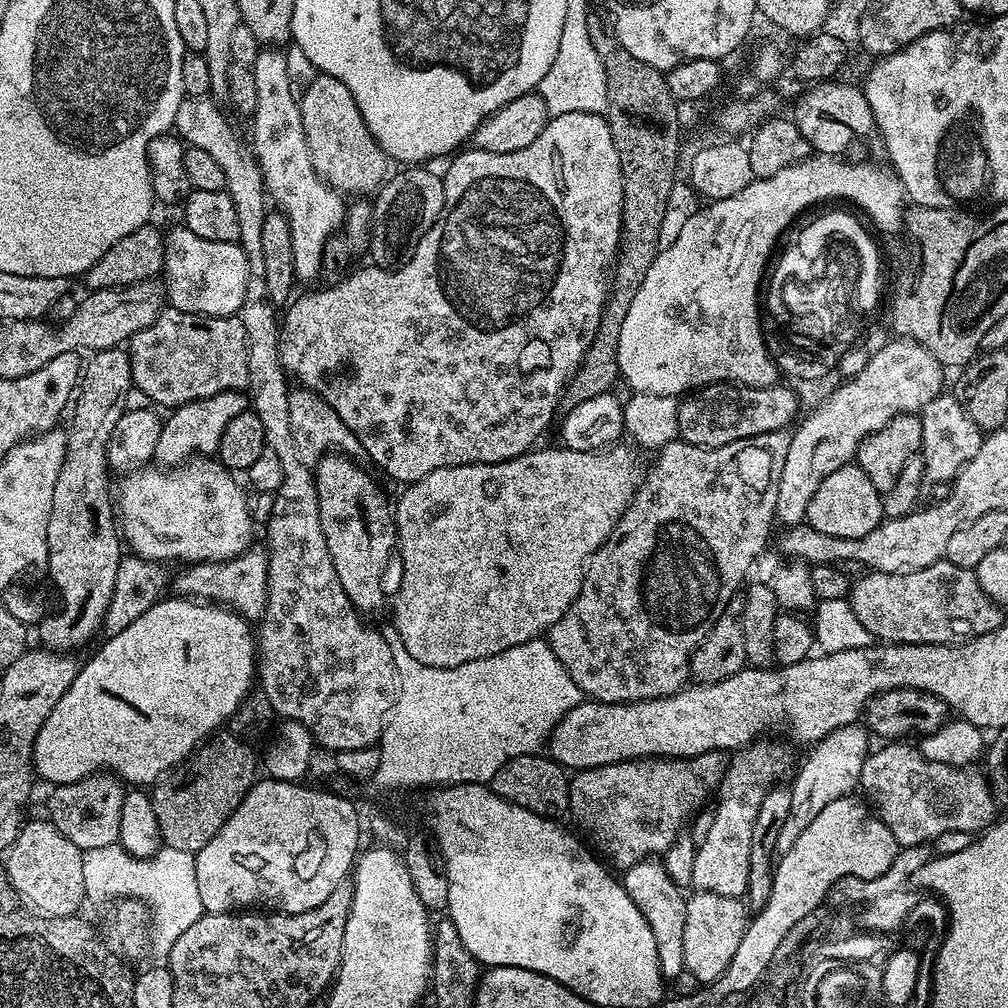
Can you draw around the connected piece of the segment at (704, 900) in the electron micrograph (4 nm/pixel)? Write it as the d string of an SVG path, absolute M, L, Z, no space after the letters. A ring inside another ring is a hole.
M693 891L688 896L686 931L682 937L682 946L686 957L684 968L690 970L690 974L695 974L699 978L701 985L707 986L714 983L728 969L730 962L734 958L734 953L738 951L738 942L742 942L742 934L746 934L749 919L750 912L743 899L735 896L714 894L713 892L698 891Z

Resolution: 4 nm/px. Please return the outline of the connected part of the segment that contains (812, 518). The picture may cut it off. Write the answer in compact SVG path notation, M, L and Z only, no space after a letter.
M855 463L834 470L820 481L814 498L810 498L806 523L808 527L834 538L862 538L885 519L882 493L874 490L874 482Z

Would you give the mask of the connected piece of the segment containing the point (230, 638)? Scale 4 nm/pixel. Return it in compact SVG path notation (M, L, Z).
M161 598L157 600L142 618L130 622L126 630L111 633L108 641L100 648L100 653L93 660L83 661L82 667L77 671L74 682L62 698L58 698L58 706L50 710L50 718L38 730L36 745L32 751L34 772L37 777L49 780L52 786L78 782L90 775L107 770L115 774L128 786L152 786L156 781L167 776L174 768L180 767L205 740L209 739L224 723L231 721L240 711L241 705L249 697L254 688L254 681L258 676L258 649L254 639L254 632L249 621L243 620L237 612L218 604L209 604L191 598Z

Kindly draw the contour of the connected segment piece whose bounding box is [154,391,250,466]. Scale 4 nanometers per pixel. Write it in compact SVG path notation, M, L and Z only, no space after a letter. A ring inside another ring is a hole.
M238 391L219 392L210 398L202 398L171 409L160 425L155 463L160 466L175 466L199 455L211 457L219 453L226 426L237 414L249 411L249 408L249 397L243 391Z

